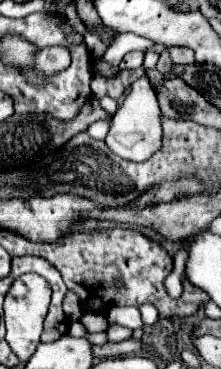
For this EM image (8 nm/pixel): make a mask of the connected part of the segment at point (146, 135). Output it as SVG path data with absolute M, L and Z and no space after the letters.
M142 77L132 83L132 91L124 97L124 101L118 105L118 111L112 115L110 131L106 135L106 145L112 153L126 161L142 163L148 157L152 157L162 147L162 113L158 107L158 99L154 89L150 87L148 77Z

